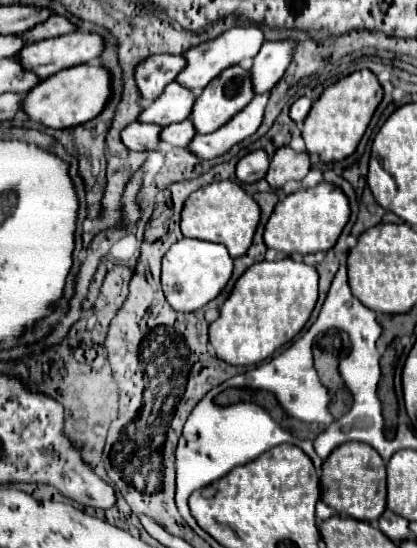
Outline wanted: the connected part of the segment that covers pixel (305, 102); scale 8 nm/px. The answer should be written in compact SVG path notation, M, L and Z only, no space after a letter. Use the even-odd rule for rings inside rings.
M300 97L300 99L296 99L294 105L290 107L290 117L292 117L296 123L304 121L306 115L308 115L308 111L310 111L310 107L312 107L312 101L310 101L308 97Z

